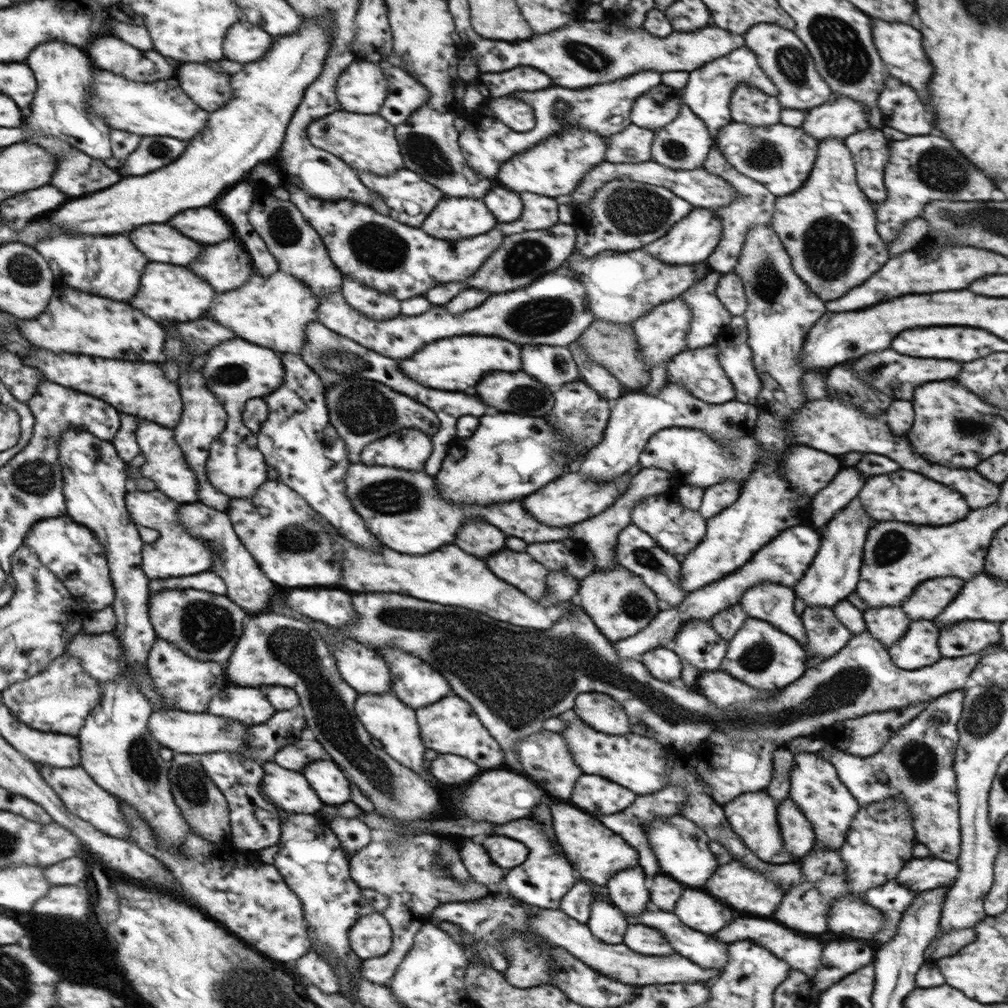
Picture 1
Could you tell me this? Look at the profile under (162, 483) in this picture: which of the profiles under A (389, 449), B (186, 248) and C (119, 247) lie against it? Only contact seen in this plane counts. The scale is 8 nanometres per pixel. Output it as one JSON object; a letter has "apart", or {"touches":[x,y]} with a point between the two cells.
{"A":"apart","B":"apart","C":"apart"}

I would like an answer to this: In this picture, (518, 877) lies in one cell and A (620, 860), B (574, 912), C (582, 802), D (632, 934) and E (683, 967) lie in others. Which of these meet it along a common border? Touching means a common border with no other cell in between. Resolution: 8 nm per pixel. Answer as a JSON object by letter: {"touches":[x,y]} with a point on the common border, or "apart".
{"A":{"touches":[569,861]},"B":{"touches":[566,893]},"C":"apart","D":"apart","E":{"touches":[537,906]}}

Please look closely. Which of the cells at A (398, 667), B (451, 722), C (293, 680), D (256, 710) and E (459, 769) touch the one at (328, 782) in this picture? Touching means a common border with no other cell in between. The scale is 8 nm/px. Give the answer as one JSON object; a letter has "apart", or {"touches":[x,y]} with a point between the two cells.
{"A":"apart","B":"apart","C":{"touches":[341,769]},"D":"apart","E":"apart"}

